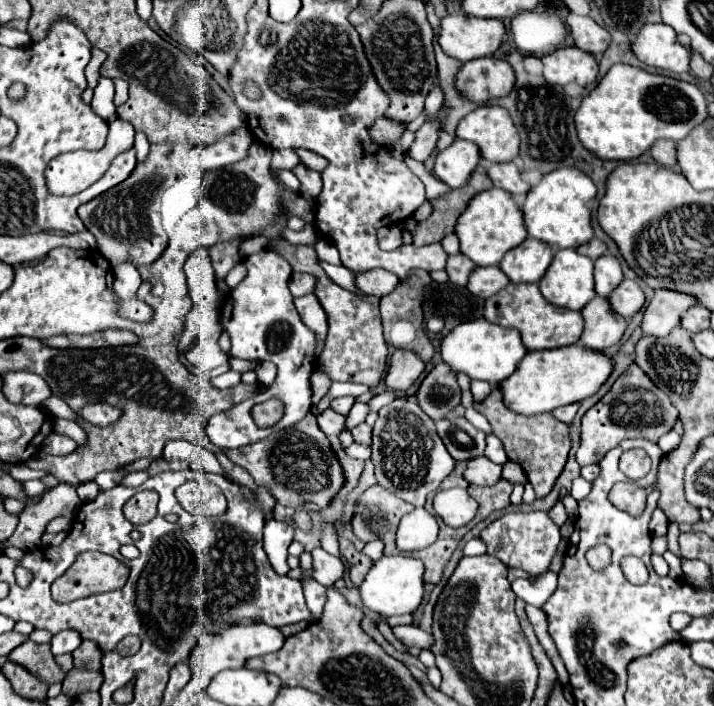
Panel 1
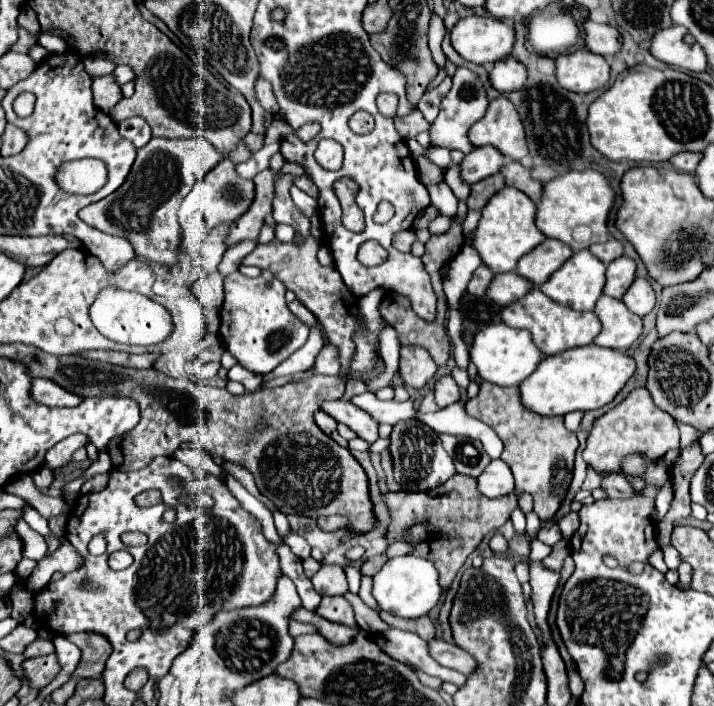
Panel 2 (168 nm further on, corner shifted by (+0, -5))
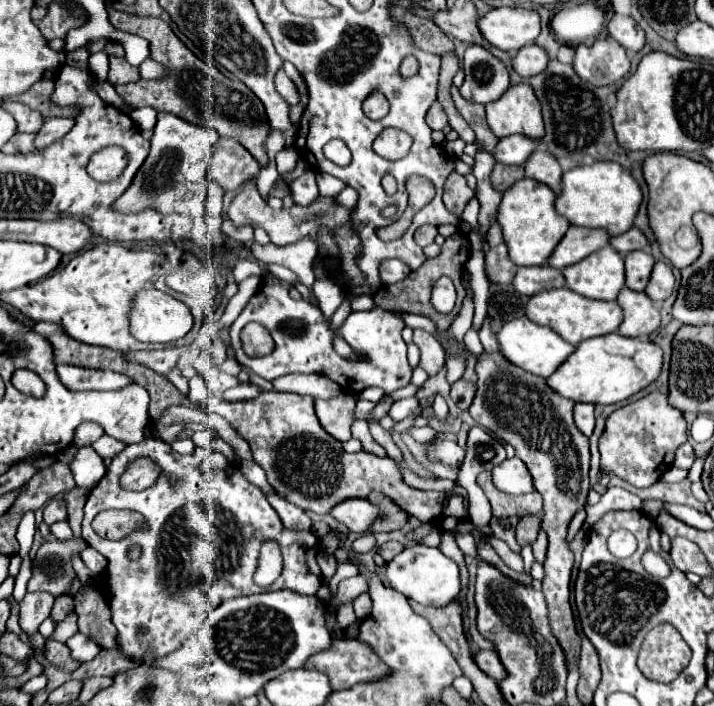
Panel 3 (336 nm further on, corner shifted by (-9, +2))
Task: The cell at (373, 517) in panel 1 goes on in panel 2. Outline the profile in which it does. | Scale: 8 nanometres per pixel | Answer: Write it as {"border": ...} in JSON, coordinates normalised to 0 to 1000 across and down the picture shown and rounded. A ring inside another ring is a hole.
{"border":[[[643,671],[604,697],[545,697],[536,705],[550,734],[542,762],[564,765],[578,773],[578,785],[601,790],[615,805],[615,824],[620,833],[632,830],[651,790],[671,773],[671,768],[713,737],[727,708],[724,700],[688,708],[671,697],[665,677]]]}

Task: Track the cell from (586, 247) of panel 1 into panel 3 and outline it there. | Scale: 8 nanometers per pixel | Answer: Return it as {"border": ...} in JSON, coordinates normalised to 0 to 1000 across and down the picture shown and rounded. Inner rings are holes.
{"border":[[[885,322],[882,327],[877,327],[874,333],[868,333],[868,336],[857,336],[854,339],[854,350],[860,350],[866,358],[871,358],[871,361],[877,361],[877,358],[882,358],[882,356],[888,356],[888,353],[902,353],[908,347],[908,339],[902,336],[902,330],[896,327],[896,324],[891,324],[891,322]]]}

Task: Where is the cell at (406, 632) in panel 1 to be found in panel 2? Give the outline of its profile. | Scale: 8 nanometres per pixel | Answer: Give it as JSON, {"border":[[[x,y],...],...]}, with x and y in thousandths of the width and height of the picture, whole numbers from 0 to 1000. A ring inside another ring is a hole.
{"border":[[[604,907],[601,924],[615,941],[634,946],[634,949],[643,949],[651,958],[657,958],[668,949],[668,935],[657,924],[640,918],[637,912],[629,912],[629,909],[620,909],[620,907]]]}

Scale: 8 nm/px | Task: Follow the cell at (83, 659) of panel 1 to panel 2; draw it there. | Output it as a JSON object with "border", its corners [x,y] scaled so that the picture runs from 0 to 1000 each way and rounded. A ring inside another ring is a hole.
{"border":[[[108,895],[108,898],[97,898],[94,904],[102,912],[108,912],[116,924],[111,946],[105,949],[105,958],[111,958],[111,960],[141,960],[147,938],[158,921],[155,909],[136,895]]]}

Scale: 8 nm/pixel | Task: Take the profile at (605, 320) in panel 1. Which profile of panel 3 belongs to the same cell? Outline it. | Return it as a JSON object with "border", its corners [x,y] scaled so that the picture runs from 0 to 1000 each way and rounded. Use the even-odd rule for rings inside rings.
{"border":[[[874,407],[866,415],[863,429],[871,432],[871,443],[874,443],[874,452],[866,463],[868,475],[908,477],[916,466],[922,466],[924,441],[922,441],[919,429],[910,426],[910,421],[905,415],[894,415],[894,412]]]}

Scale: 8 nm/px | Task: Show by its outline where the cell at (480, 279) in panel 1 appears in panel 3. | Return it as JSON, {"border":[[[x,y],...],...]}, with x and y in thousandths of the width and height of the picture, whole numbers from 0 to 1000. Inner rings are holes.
{"border":[[[751,375],[751,378],[725,378],[725,387],[717,398],[720,409],[728,418],[751,418],[762,409],[779,409],[790,407],[787,387],[782,381],[773,381],[768,375]]]}

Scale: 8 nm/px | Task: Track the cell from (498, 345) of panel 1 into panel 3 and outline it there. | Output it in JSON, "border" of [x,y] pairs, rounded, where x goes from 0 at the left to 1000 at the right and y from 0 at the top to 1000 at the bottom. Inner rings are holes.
{"border":[[[723,449],[717,455],[709,455],[703,460],[703,466],[697,469],[697,486],[700,486],[700,500],[706,503],[706,508],[711,508],[717,517],[723,517],[739,528],[756,531],[756,534],[768,534],[770,528],[776,528],[779,520],[787,511],[793,511],[793,506],[807,494],[804,489],[787,483],[782,472],[742,455],[739,449]]]}

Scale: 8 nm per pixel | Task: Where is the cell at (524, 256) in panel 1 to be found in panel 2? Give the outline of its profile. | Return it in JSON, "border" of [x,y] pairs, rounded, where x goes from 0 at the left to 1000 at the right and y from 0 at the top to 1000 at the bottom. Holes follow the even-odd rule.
{"border":[[[766,337],[761,340],[746,357],[735,360],[727,374],[724,374],[724,388],[741,394],[744,399],[749,399],[752,405],[758,405],[777,382],[786,380],[786,374],[803,360],[800,348]]]}

